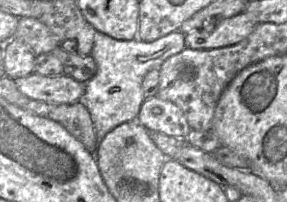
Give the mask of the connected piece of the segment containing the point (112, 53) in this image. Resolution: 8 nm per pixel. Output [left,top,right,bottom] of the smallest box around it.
[83,30,186,142]

